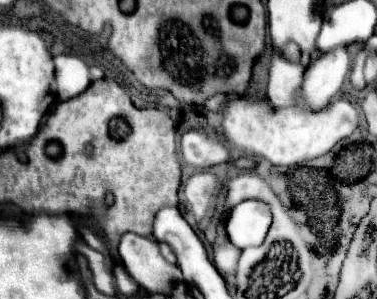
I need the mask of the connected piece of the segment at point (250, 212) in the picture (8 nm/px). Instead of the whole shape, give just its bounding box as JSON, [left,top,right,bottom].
[227,201,271,249]

